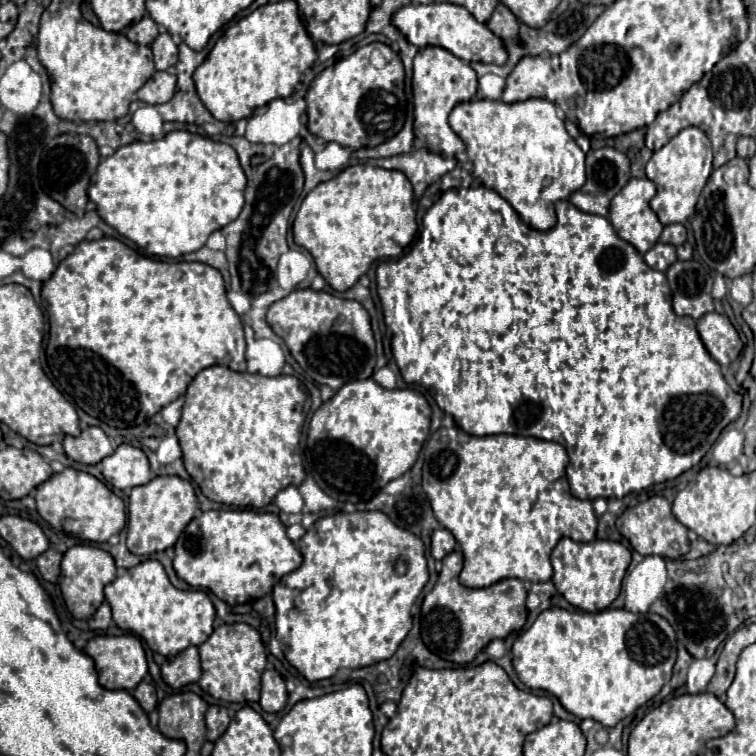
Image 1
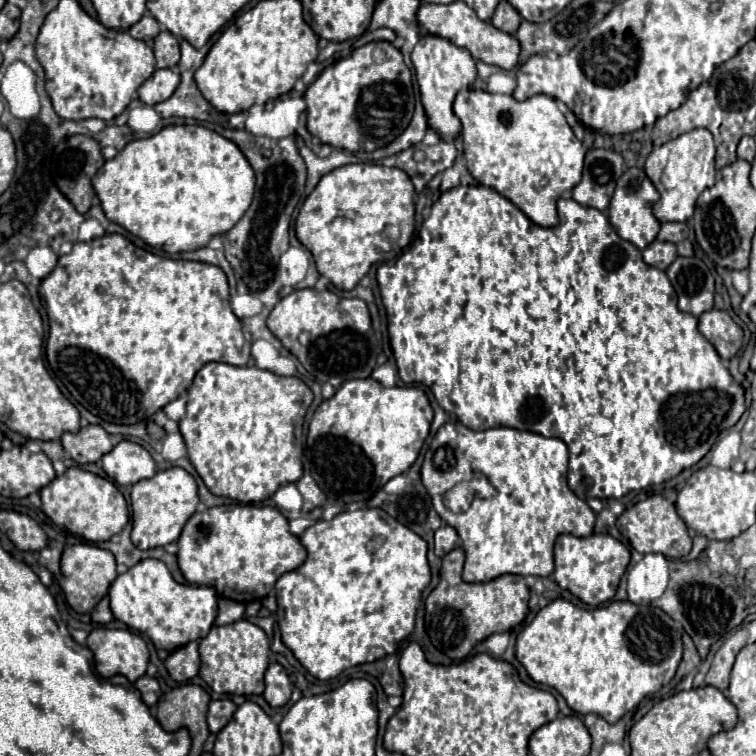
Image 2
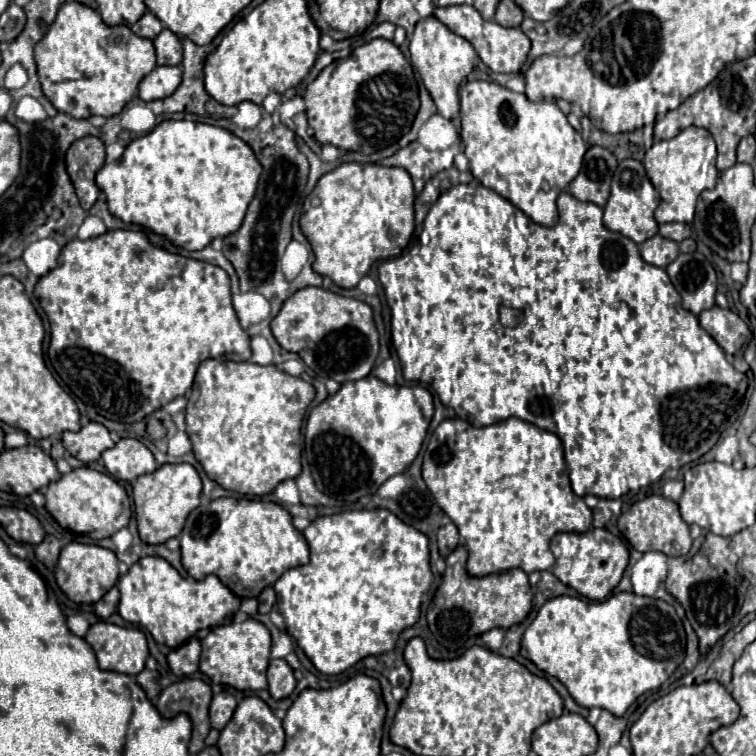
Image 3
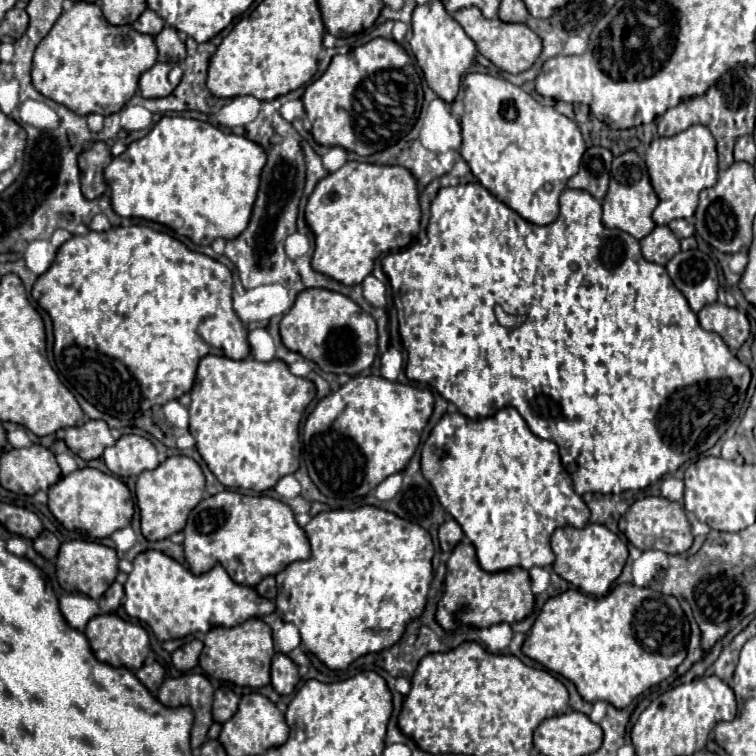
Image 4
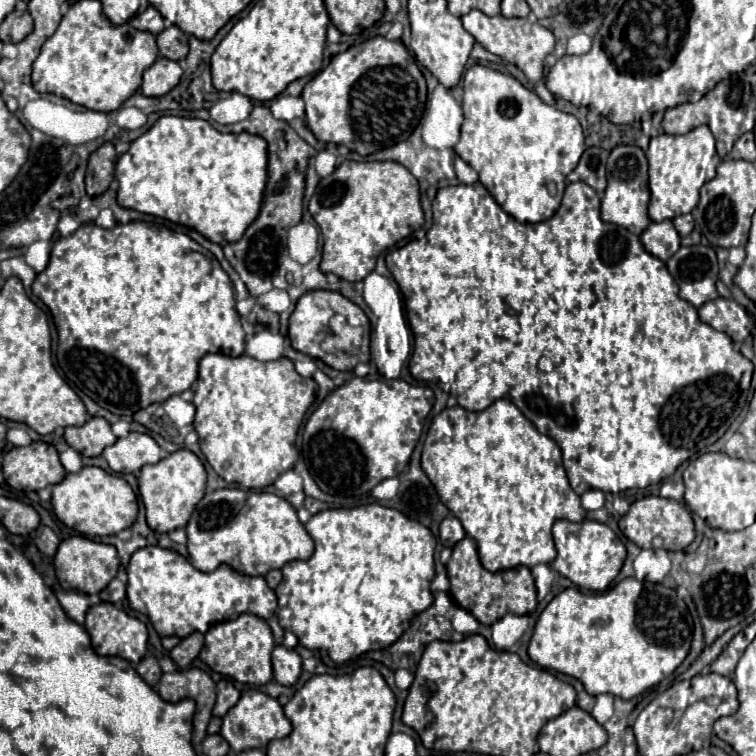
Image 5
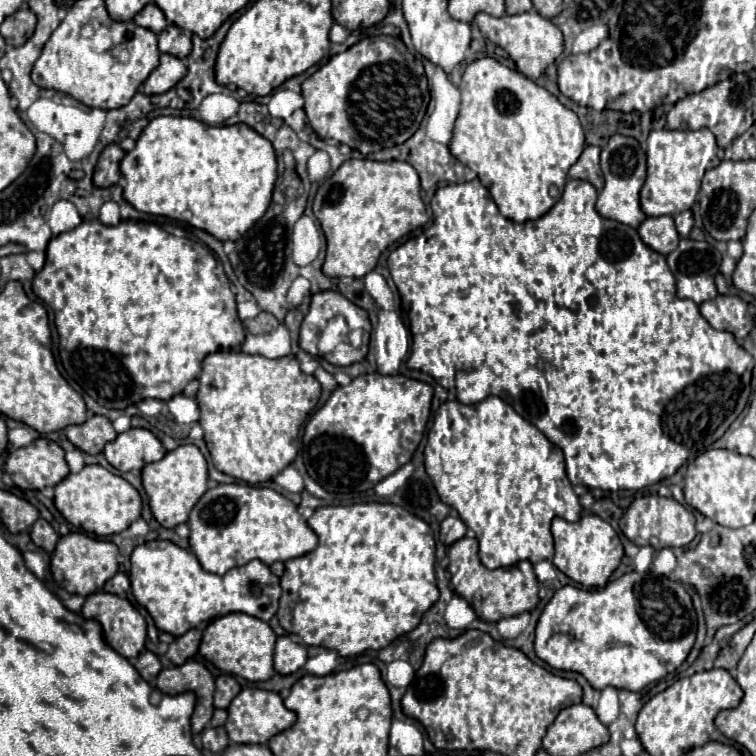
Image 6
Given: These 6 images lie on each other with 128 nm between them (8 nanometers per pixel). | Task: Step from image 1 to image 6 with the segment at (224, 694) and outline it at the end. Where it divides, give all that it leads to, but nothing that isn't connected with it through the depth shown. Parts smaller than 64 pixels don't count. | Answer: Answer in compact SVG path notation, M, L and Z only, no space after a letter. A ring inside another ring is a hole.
M232 612L226 616L214 618L206 626L204 638L200 644L200 656L210 660L216 668L220 668L226 674L242 676L250 682L262 682L262 680L270 680L276 674L272 666L274 642L276 642L276 634L264 620L258 620L242 612Z

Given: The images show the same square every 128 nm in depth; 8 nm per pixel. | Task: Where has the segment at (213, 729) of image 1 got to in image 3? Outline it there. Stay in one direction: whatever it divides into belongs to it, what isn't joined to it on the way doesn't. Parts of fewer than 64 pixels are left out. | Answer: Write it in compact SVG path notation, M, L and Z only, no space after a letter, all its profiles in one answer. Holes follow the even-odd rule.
M220 692L212 698L212 704L210 704L210 722L212 722L212 728L216 730L222 730L228 720L232 718L234 710L236 710L236 698L228 692Z

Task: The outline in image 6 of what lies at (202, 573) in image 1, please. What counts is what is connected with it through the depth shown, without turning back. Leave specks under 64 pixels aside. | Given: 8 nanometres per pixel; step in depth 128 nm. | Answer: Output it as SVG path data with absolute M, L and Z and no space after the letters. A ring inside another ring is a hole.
M218 484L216 488L206 490L194 506L188 526L190 548L202 568L220 576L254 558L268 566L278 560L286 562L312 552L318 544L318 536L298 514L296 504L272 488L248 484Z

